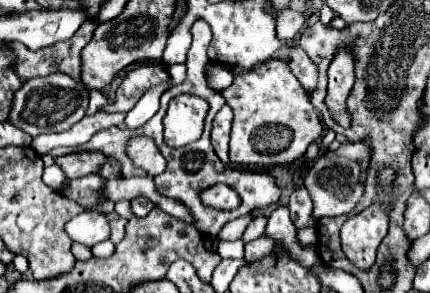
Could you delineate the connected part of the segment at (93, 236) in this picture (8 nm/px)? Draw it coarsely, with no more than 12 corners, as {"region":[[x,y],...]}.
{"region":[[86,210],[66,224],[74,242],[94,246],[110,236],[106,214]]}

